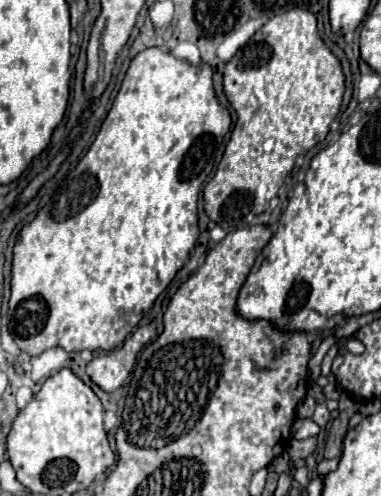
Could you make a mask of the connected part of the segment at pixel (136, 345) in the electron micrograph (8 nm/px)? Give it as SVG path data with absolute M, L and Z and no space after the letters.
M152 324L136 328L122 348L94 356L86 366L86 374L106 392L118 390L134 370L140 350L156 337L157 331Z

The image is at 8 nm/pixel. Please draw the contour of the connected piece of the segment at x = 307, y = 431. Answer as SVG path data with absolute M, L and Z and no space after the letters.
M298 418L296 422L294 422L294 426L292 426L292 438L294 440L304 440L304 438L308 438L308 436L314 436L314 434L318 434L318 424L314 422L314 420L302 420L302 418Z

